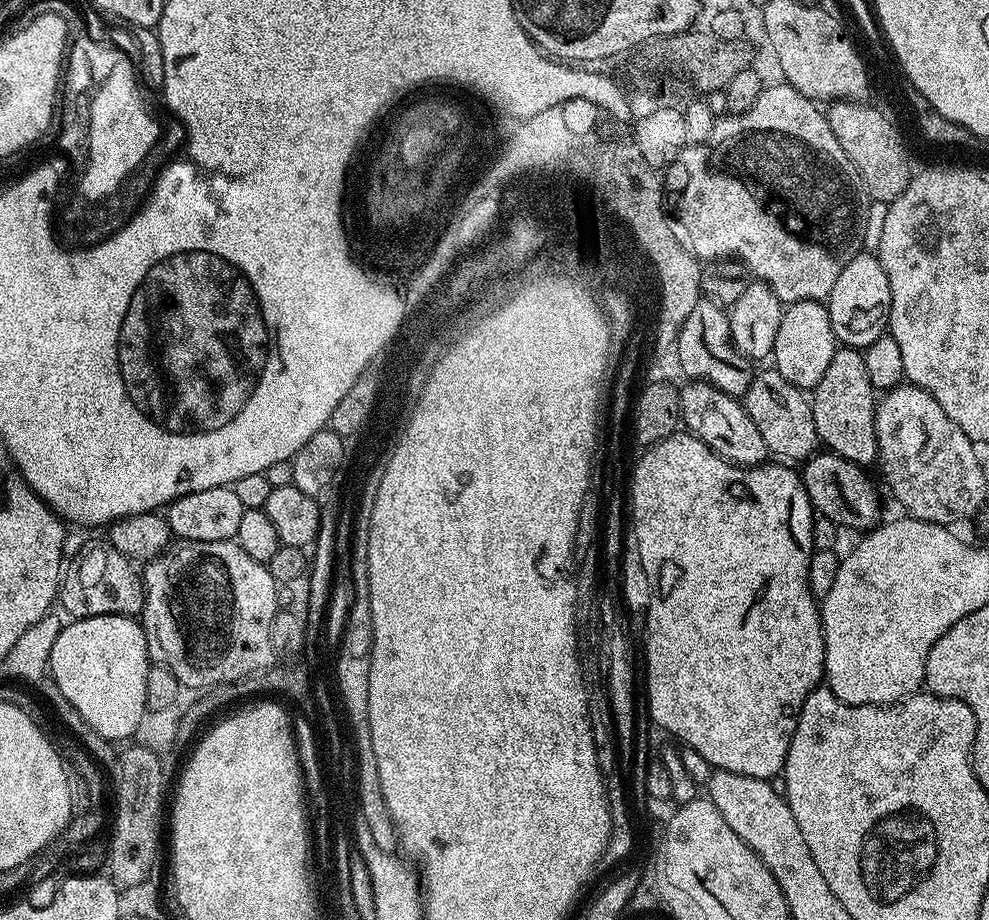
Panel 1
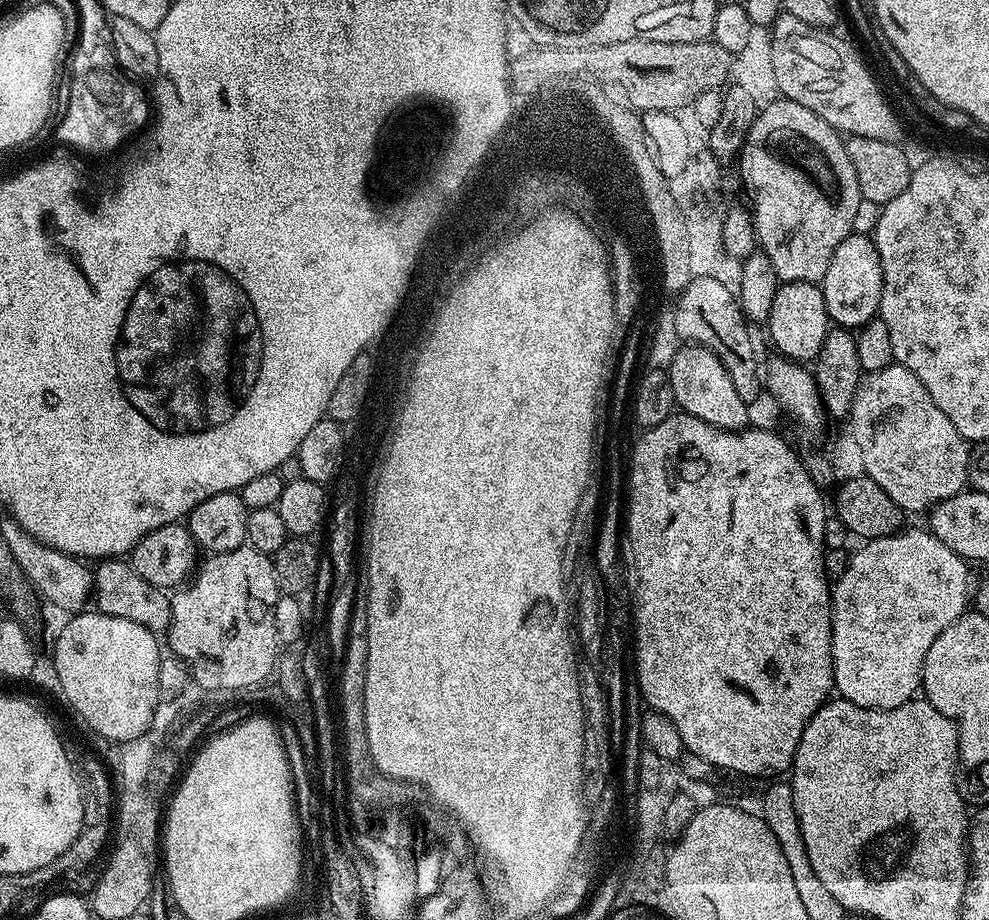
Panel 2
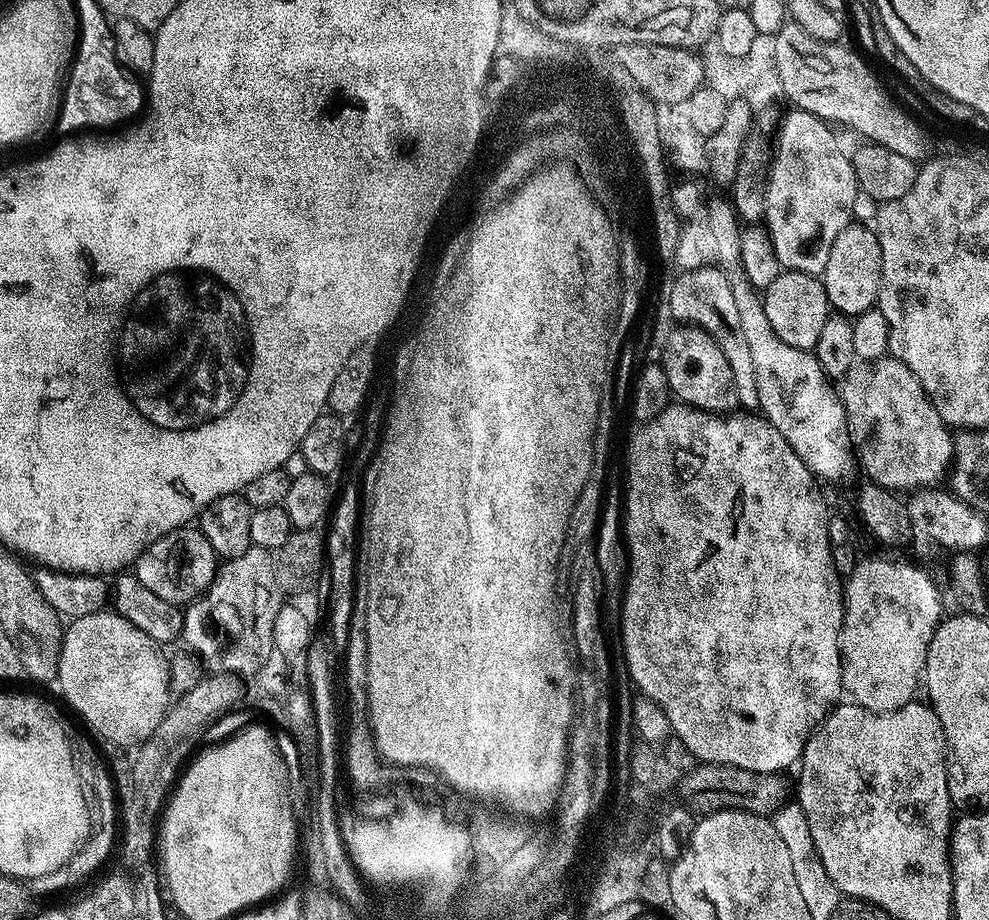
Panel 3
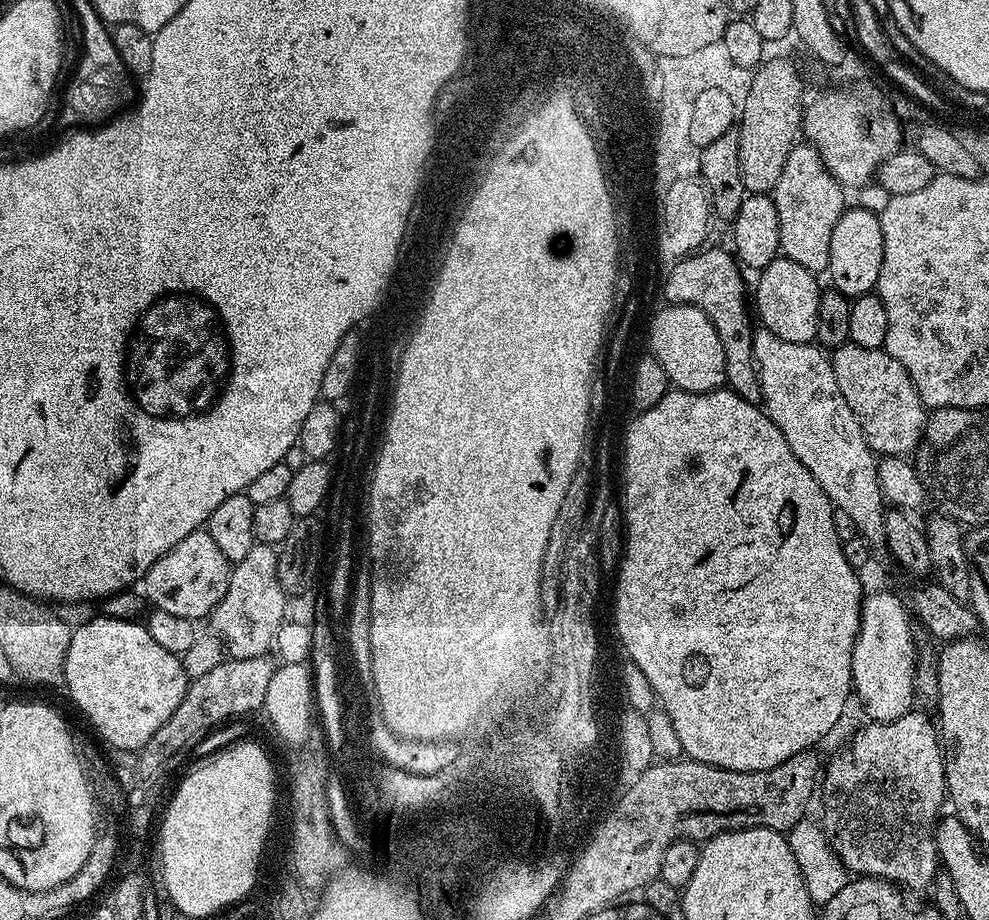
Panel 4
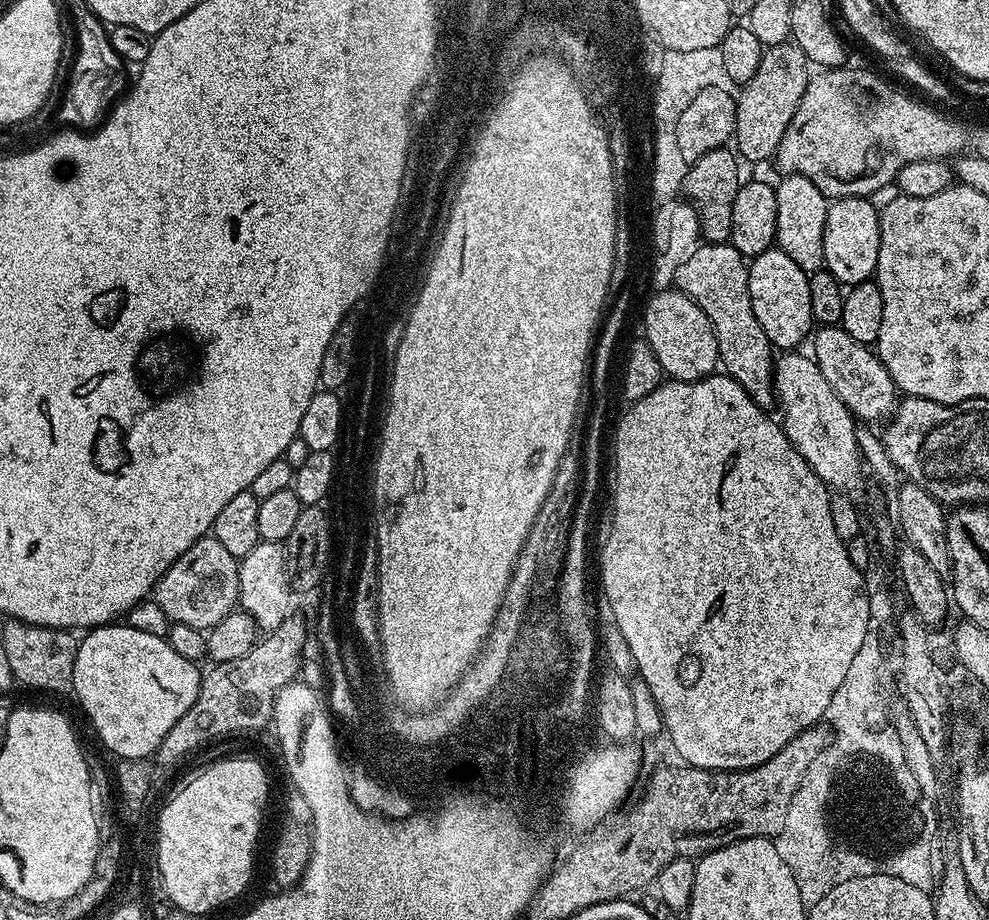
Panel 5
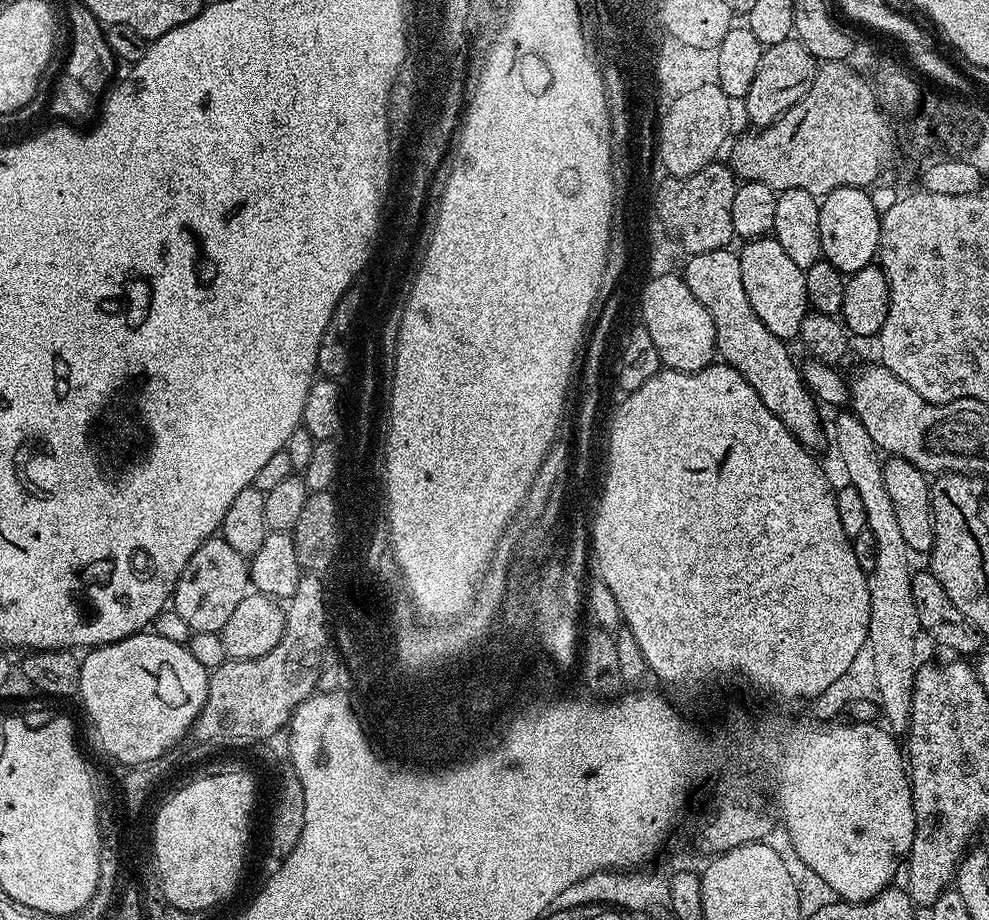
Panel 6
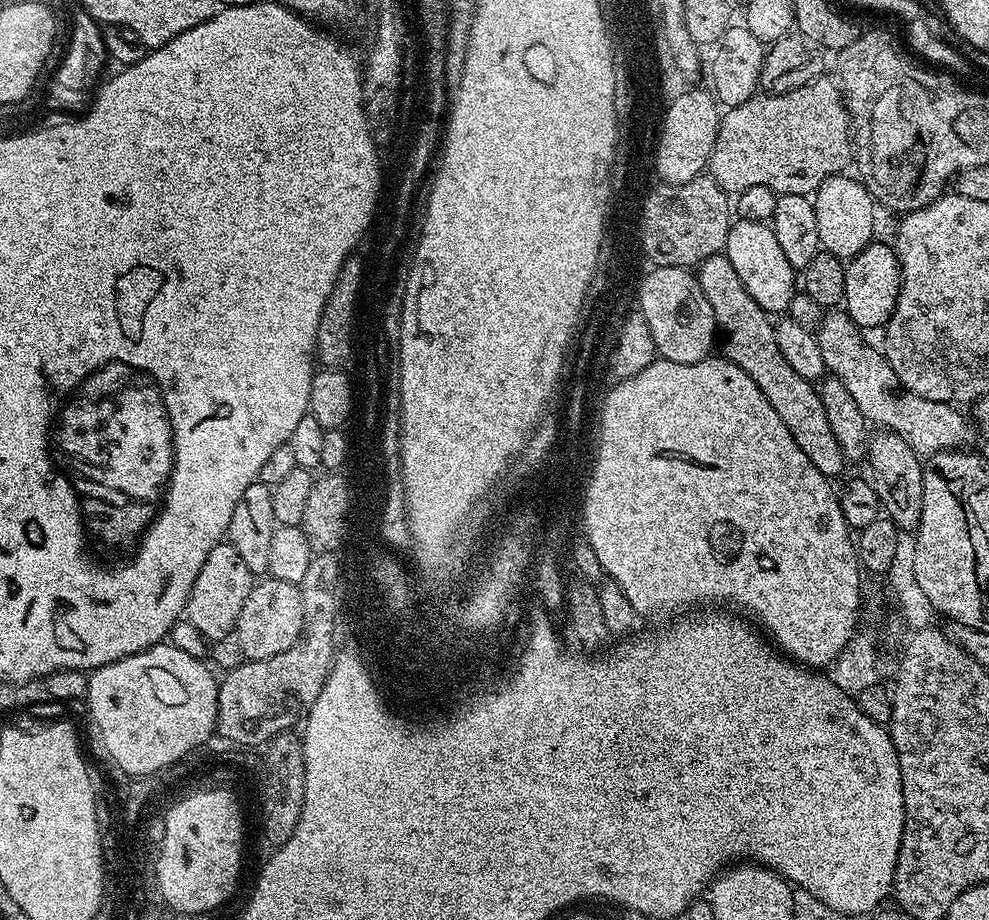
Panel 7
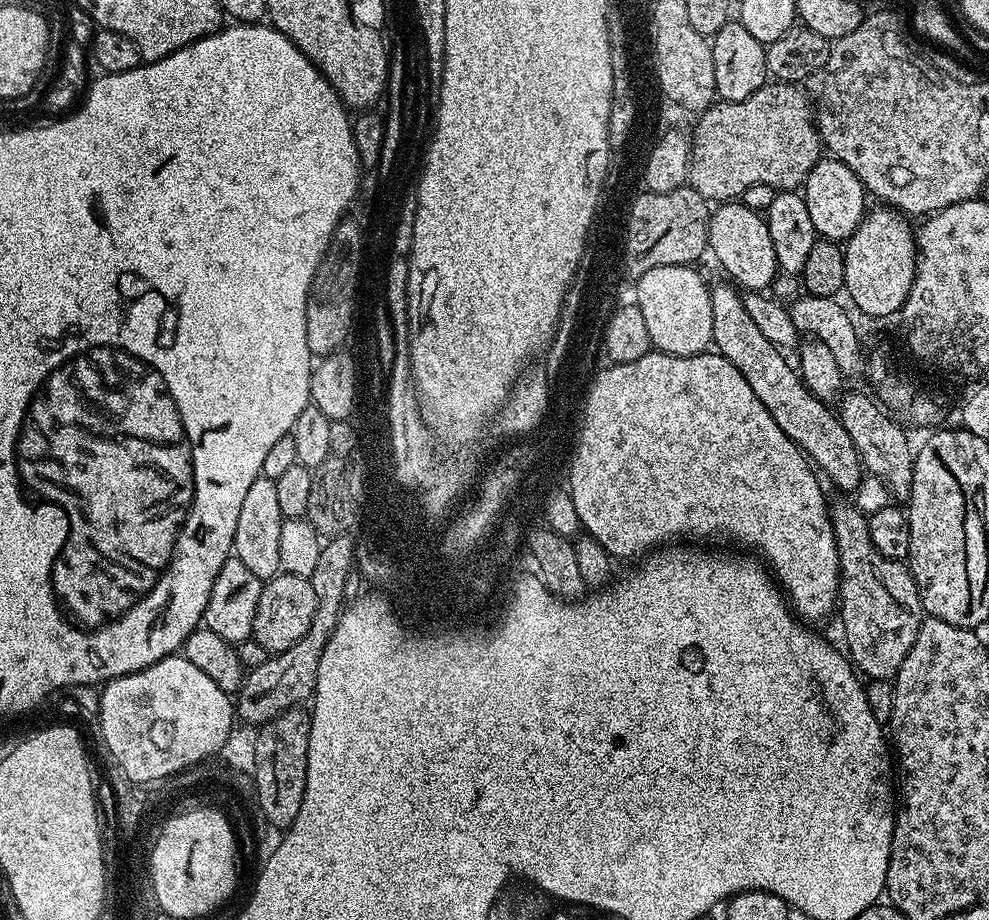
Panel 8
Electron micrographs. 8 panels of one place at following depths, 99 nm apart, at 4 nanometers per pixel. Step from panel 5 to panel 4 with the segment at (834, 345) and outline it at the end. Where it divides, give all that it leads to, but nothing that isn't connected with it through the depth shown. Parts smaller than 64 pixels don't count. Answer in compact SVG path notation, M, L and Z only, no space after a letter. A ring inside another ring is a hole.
M854 343L843 344L835 349L830 356L834 370L834 377L838 380L838 387L846 403L854 412L862 434L869 444L869 450L877 457L908 458L916 447L921 447L924 440L924 429L930 419L923 402L920 401L918 390L902 362L894 358L883 348L867 348Z

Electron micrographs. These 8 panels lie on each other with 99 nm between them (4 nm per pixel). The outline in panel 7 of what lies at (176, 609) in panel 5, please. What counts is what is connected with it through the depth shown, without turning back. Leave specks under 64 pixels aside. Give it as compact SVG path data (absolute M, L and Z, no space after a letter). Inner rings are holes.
M221 542L210 550L210 558L202 566L200 576L188 599L186 619L197 627L205 641L225 640L236 631L238 614L242 614L242 605L250 598L250 590L254 583L254 574L242 562L238 550L227 542Z

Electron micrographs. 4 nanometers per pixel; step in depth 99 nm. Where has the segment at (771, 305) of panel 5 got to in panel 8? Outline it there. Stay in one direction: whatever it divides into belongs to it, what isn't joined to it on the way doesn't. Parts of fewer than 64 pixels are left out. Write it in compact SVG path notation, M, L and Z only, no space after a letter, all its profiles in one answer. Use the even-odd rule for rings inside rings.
M724 202L717 208L720 209L718 209L717 212L715 209L708 217L708 246L711 255L716 255L717 262L733 276L731 279L735 281L741 289L767 289L778 275L776 255L774 254L774 242L770 242L770 230L768 229L767 219L765 219L761 213L747 208L743 202Z

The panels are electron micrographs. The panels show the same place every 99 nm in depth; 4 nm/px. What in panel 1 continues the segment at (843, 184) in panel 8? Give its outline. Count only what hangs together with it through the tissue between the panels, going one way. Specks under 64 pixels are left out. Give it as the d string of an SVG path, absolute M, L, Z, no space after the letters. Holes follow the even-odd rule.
M864 254L868 256L853 255L851 258L843 261L838 280L834 282L834 290L830 290L826 307L830 314L830 322L832 329L836 335L837 341L841 345L849 348L865 349L870 342L874 342L882 335L881 329L876 327L883 325L888 319L888 311L890 310L890 282L886 278L886 270L880 264L879 259L872 254Z

